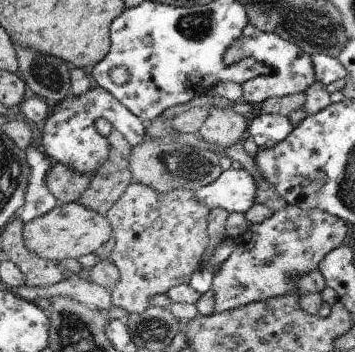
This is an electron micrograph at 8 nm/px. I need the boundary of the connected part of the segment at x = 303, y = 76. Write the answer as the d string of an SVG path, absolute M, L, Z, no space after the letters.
M256 32L249 37L237 38L223 54L223 65L237 64L239 60L253 57L255 64L263 67L263 72L257 74L255 78L240 84L242 90L242 102L248 102L254 107L258 107L265 98L273 96L281 98L287 94L299 94L305 88L311 86L315 81L313 66L309 55L301 52L292 42L285 42L284 38L279 38L277 34L267 34L266 32Z

